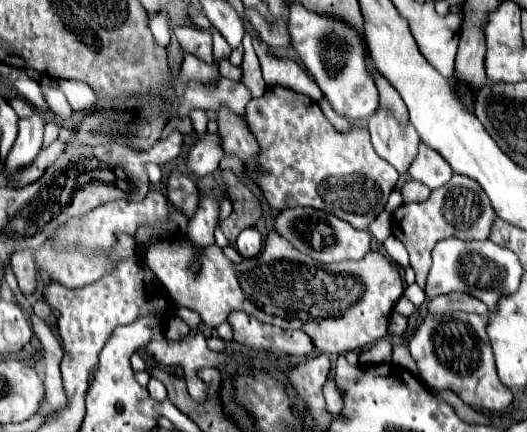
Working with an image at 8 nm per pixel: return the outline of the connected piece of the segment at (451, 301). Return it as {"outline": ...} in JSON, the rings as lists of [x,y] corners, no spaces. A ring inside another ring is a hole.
{"outline":[[[451,292],[451,294],[443,294],[437,296],[429,302],[429,312],[431,314],[441,314],[441,312],[455,312],[455,310],[463,310],[463,312],[475,312],[481,316],[489,316],[489,310],[485,308],[485,304],[481,300],[477,300],[475,296],[467,294],[467,292]]]}

